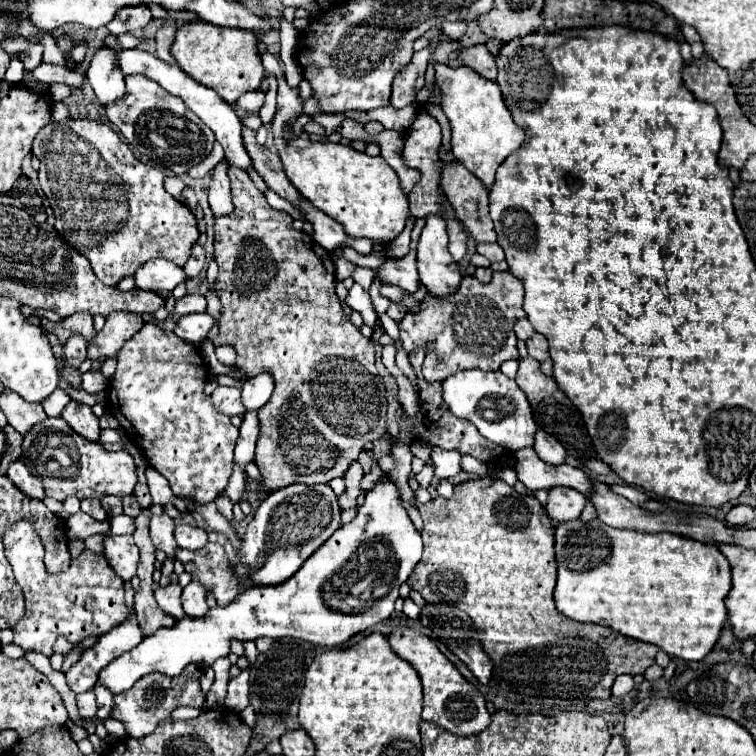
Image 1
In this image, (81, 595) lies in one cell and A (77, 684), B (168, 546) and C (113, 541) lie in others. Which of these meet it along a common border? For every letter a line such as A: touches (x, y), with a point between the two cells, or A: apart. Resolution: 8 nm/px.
A: touches (112, 628)
B: apart
C: touches (112, 567)

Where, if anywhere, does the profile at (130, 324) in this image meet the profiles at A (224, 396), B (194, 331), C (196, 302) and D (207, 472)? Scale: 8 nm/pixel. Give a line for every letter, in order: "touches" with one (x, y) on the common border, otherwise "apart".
A: apart
B: apart
C: apart
D: touches (128, 339)

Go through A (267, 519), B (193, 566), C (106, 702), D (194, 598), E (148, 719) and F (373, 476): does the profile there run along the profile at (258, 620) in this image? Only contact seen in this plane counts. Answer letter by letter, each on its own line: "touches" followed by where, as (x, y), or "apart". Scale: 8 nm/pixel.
A: touches (301, 567)
B: touches (229, 603)
C: touches (106, 687)
D: touches (199, 617)
E: touches (159, 673)
F: touches (376, 484)

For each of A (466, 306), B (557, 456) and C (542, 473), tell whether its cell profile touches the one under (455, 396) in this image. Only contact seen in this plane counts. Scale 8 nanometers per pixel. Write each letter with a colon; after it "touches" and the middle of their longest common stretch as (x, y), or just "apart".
A: touches (467, 369)
B: touches (534, 437)
C: touches (520, 448)

